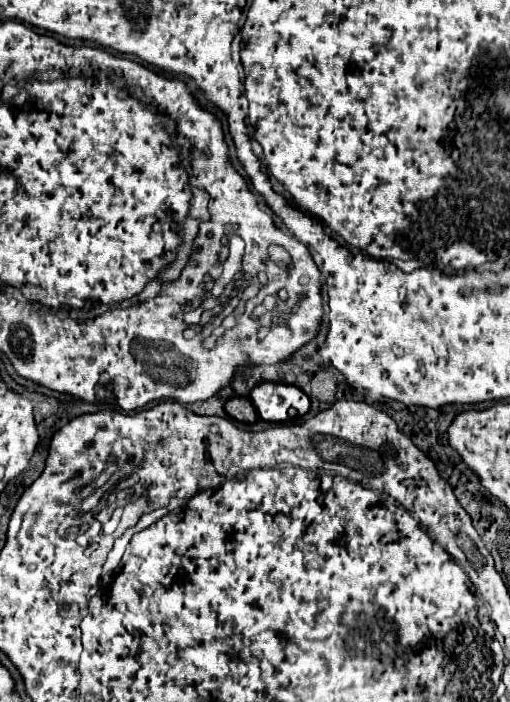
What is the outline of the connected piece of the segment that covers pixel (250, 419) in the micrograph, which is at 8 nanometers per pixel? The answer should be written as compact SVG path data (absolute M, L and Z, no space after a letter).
M230 398L226 404L224 404L224 410L230 418L238 420L238 422L244 422L244 424L254 424L258 420L258 414L256 414L256 408L254 404L250 402L250 398Z

